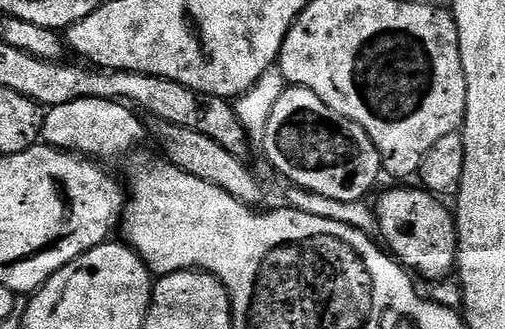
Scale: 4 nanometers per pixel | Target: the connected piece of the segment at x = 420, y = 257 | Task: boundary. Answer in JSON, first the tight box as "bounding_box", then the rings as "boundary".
{"bounding_box":[372,186,458,280],"boundary":[[[394,186],[390,188],[378,201],[373,201],[372,211],[376,232],[386,239],[385,247],[391,256],[411,273],[419,272],[422,276],[427,276],[430,280],[438,280],[441,276],[446,276],[455,271],[458,258],[458,231],[456,229],[456,216],[453,211],[445,208],[443,201],[435,196],[433,192],[423,190],[421,187],[402,188],[406,186]]]}

